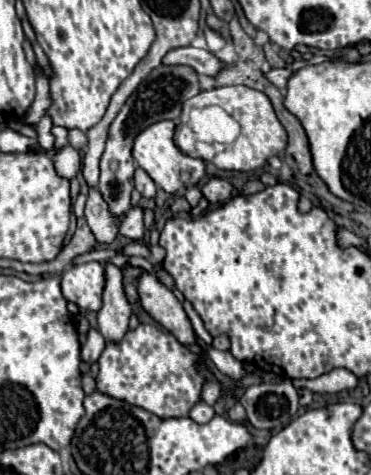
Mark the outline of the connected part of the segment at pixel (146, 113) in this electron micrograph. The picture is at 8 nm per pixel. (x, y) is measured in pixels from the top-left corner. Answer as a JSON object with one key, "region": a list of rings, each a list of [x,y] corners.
{"region":[[[158,66],[150,76],[138,86],[138,90],[126,100],[126,106],[118,112],[116,120],[110,124],[110,134],[106,140],[106,150],[100,160],[100,192],[110,206],[114,216],[122,216],[130,210],[130,192],[134,190],[134,160],[132,160],[132,142],[138,130],[158,122],[158,120],[176,120],[182,110],[182,102],[200,92],[198,74],[188,66]]]}

